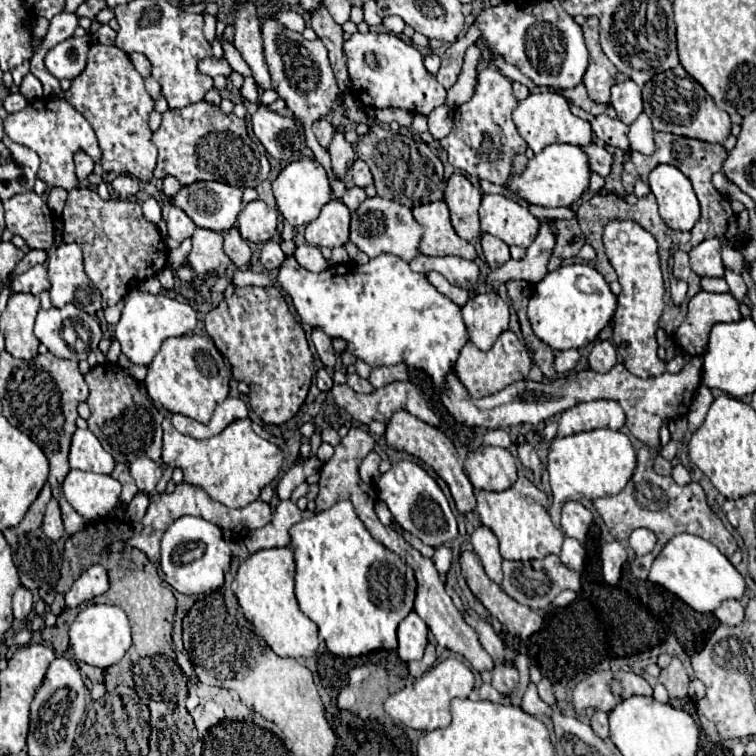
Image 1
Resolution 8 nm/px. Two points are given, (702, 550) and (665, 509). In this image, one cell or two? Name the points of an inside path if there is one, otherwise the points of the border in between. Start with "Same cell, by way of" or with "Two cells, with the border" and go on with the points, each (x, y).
Two cells, with the border (656, 558), (668, 541), (671, 541), (677, 534), (682, 533), (702, 537), (702, 539), (715, 545), (729, 558)

